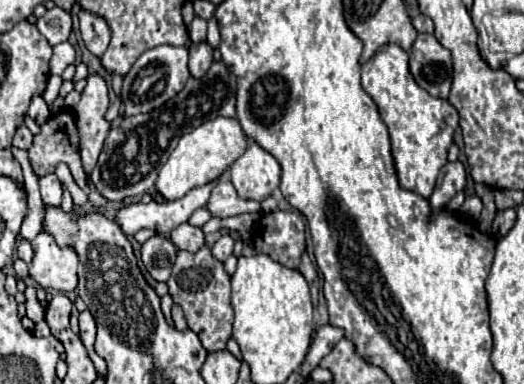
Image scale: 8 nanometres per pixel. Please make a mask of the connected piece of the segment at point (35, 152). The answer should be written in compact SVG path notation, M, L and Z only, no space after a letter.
M63 110L59 114L53 114L43 126L41 126L41 132L33 136L33 144L31 148L27 150L27 156L33 164L33 172L37 176L47 176L47 174L53 174L57 164L67 164L77 186L85 188L87 186L87 180L85 180L85 172L81 168L81 146L79 146L79 130L75 126L75 120L73 120L73 114L69 110Z

